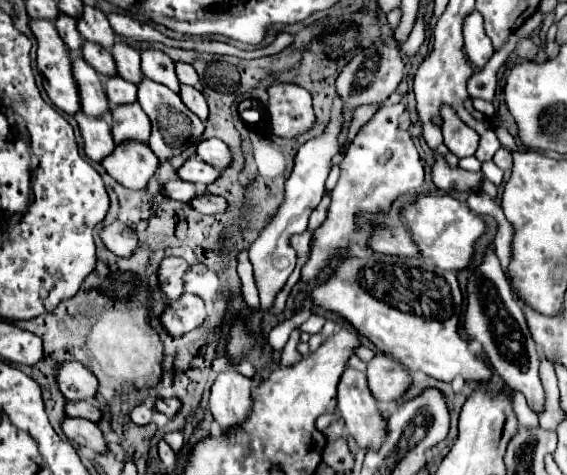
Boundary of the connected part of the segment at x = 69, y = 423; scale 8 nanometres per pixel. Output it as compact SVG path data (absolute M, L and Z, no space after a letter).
M66 418L66 422L62 422L62 430L68 436L68 440L78 444L80 448L90 448L96 454L108 452L108 442L94 422L86 422L82 418L78 418L78 420Z

